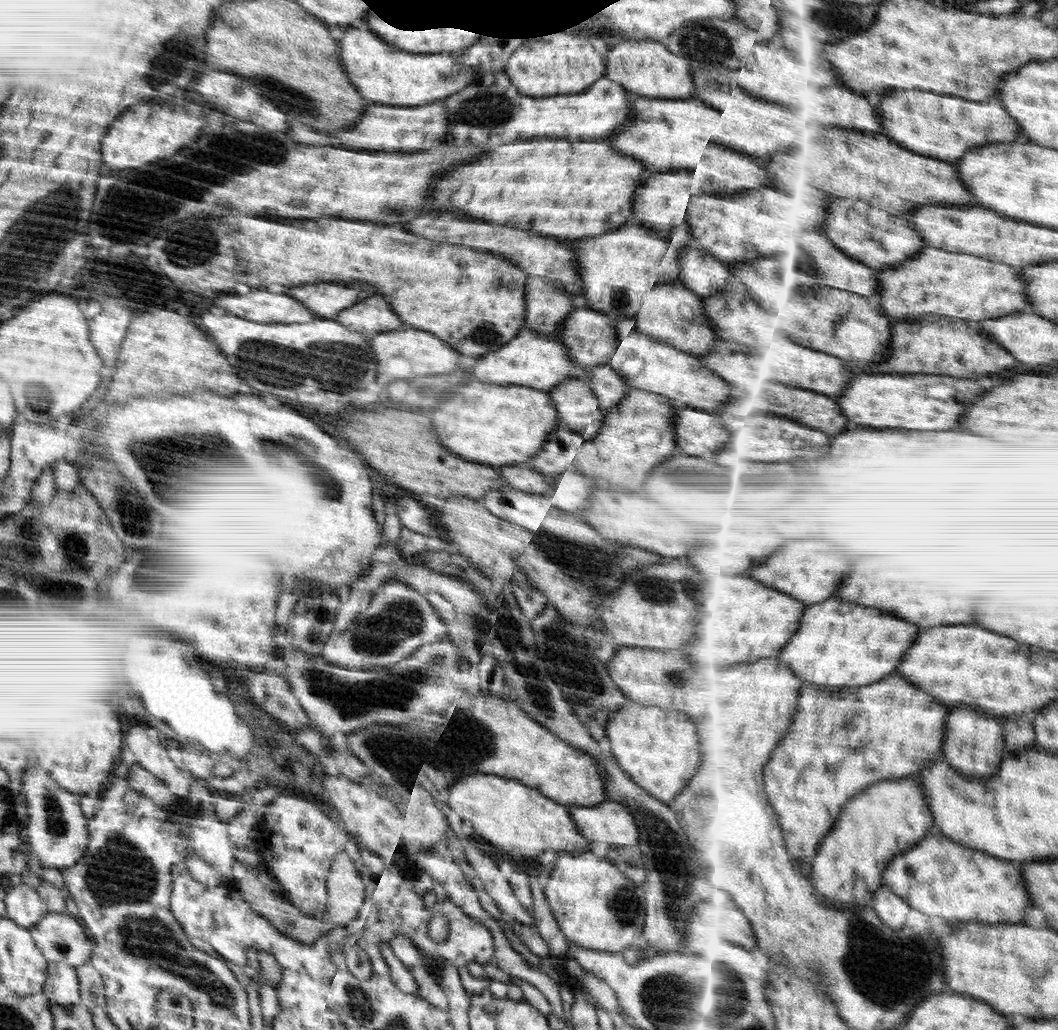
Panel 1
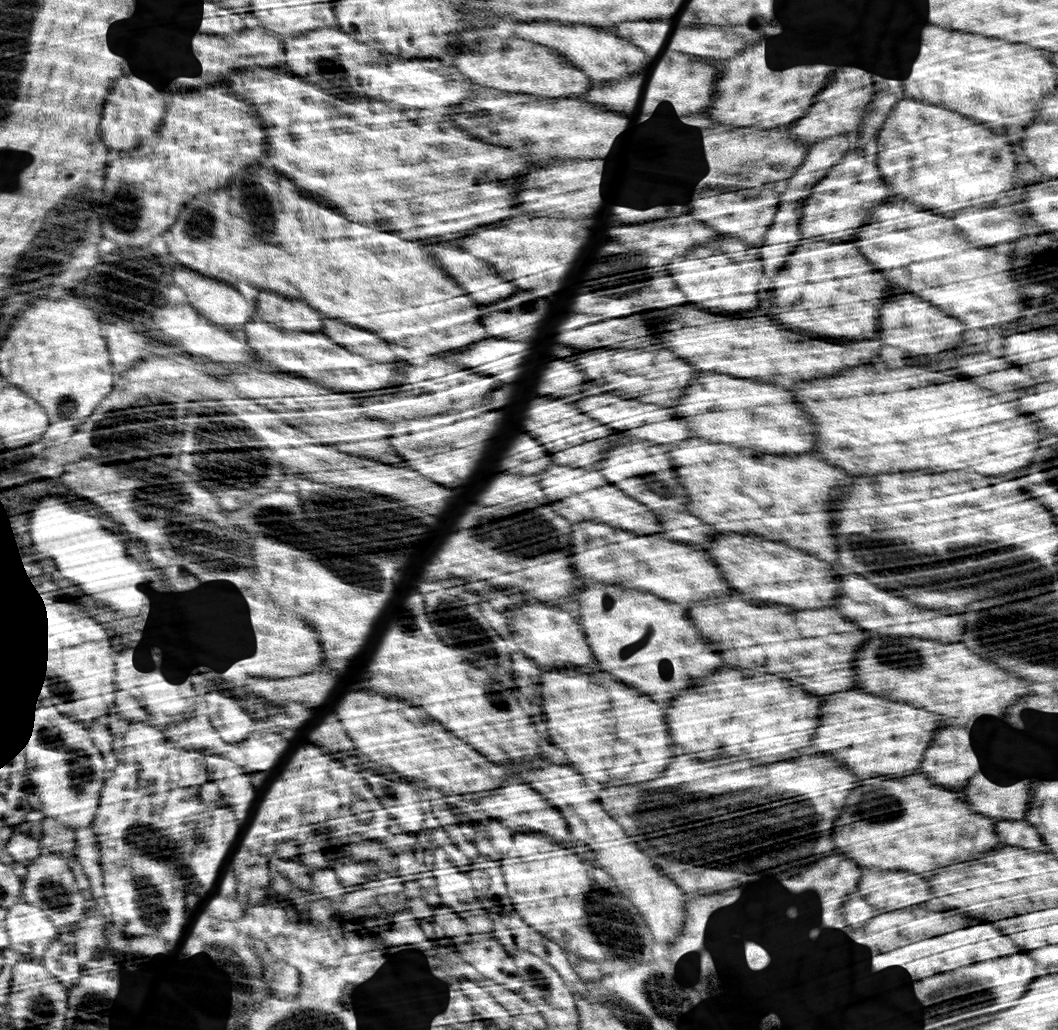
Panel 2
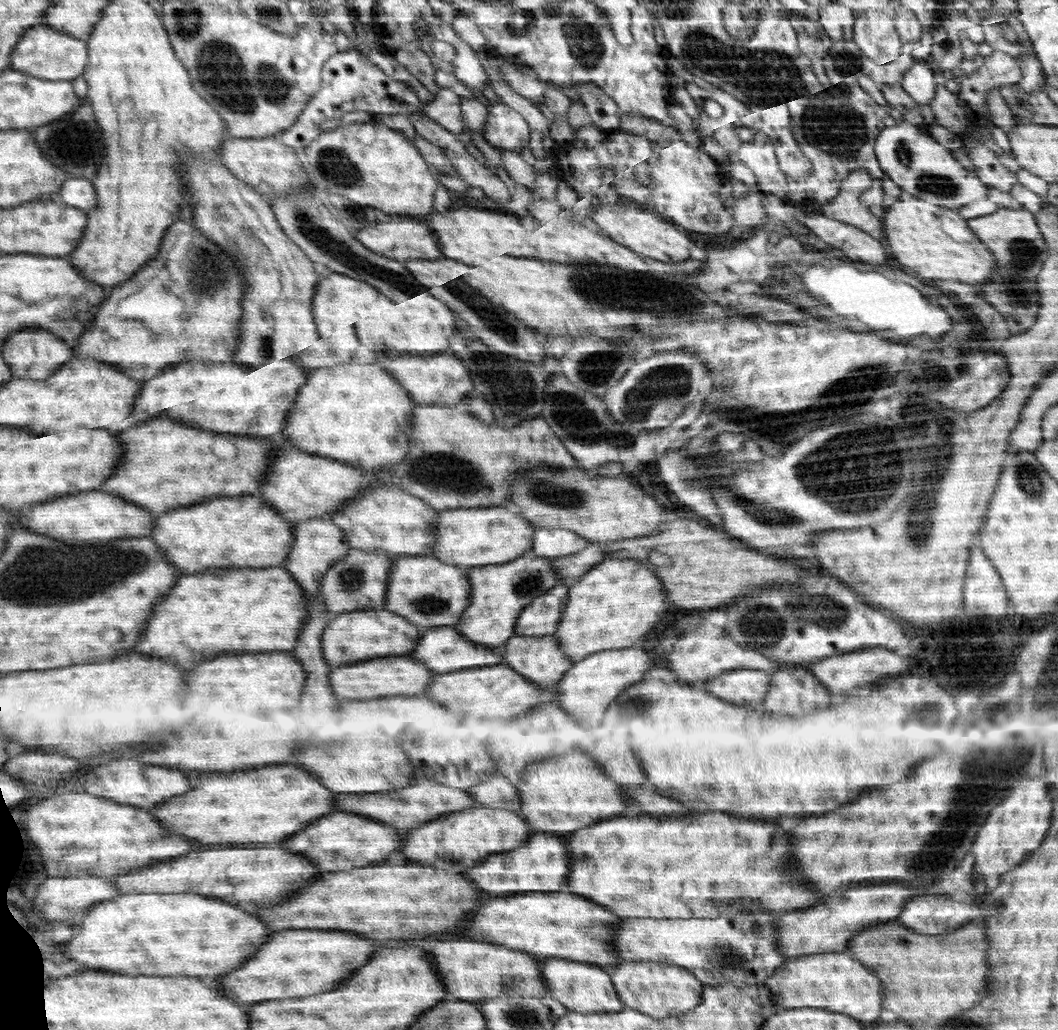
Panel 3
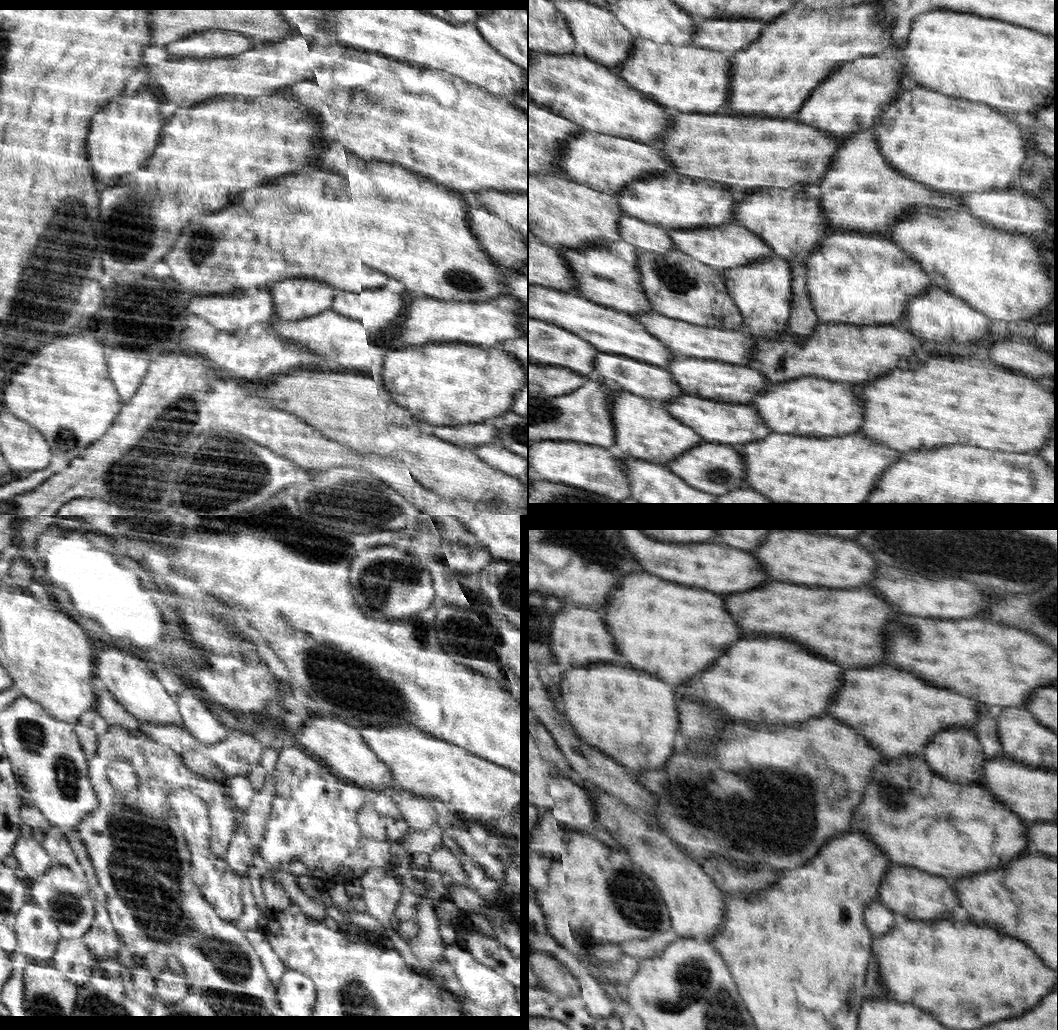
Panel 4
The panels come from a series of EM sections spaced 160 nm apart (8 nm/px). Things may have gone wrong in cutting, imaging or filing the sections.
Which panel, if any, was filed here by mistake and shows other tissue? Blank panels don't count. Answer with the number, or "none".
none

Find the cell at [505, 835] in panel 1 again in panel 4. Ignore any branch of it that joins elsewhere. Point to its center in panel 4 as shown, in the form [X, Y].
[428, 767]

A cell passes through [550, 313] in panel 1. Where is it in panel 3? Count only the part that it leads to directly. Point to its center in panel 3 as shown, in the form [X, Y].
[617, 758]

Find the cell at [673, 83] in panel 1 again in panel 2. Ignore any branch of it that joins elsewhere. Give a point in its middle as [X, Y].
[608, 57]

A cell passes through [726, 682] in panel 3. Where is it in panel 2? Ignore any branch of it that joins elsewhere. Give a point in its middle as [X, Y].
[363, 343]

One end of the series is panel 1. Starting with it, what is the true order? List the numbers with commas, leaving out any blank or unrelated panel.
1, 3, 4, 2

